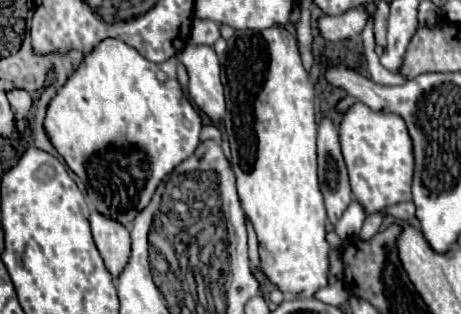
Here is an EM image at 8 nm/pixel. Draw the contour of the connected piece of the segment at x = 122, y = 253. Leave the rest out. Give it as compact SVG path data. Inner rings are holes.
M92 211L90 213L90 225L92 225L92 235L96 241L96 247L106 263L106 269L118 277L118 271L122 271L122 267L126 265L126 259L130 257L130 233L128 229L98 213Z

